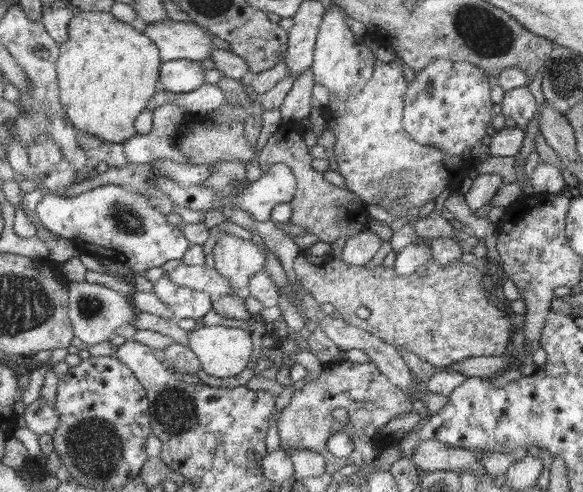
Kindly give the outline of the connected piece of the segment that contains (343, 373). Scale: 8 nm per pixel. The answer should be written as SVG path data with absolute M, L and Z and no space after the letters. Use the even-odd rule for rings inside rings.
M332 363L326 365L317 379L303 383L294 393L291 403L279 415L277 429L281 438L281 450L308 449L320 453L326 461L328 473L338 470L352 470L355 466L365 466L374 462L373 455L377 449L387 446L381 443L383 429L399 415L414 415L412 401L408 395L375 366L375 363ZM342 408L347 411L349 419L337 423L331 412ZM333 433L345 433L353 441L354 450L347 459L339 459L326 448L327 441Z

